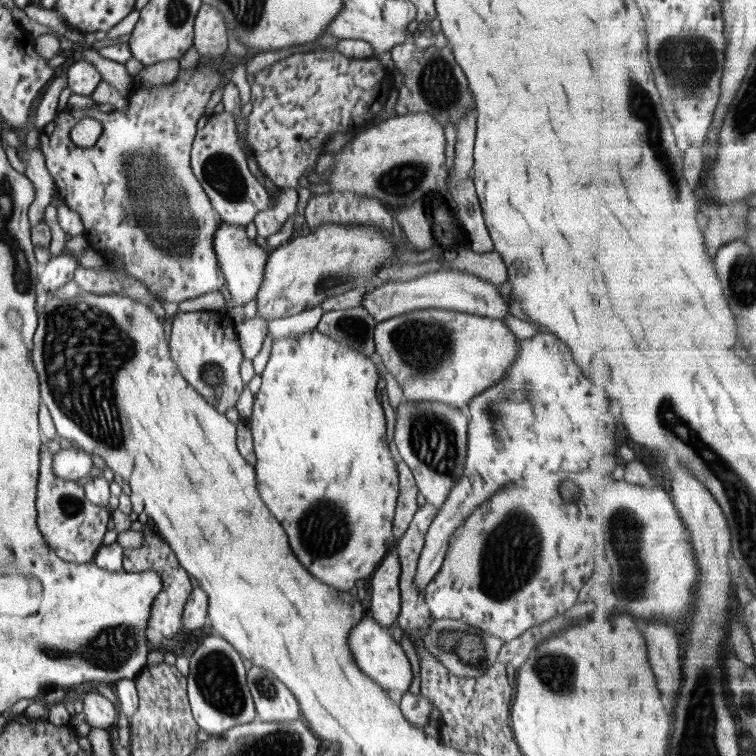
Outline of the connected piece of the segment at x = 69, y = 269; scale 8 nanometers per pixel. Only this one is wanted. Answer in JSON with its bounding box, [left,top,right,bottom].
[39,252,78,294]

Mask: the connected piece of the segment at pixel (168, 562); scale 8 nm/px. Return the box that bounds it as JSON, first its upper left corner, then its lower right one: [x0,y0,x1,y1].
[123,523,192,638]

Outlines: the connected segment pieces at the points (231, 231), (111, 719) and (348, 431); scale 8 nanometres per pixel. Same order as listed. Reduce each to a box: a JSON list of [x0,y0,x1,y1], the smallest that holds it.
[[214,223,268,312],[83,693,118,731],[249,329,400,590]]

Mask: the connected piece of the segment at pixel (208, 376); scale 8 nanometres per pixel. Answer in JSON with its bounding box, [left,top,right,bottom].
[169,312,245,414]

